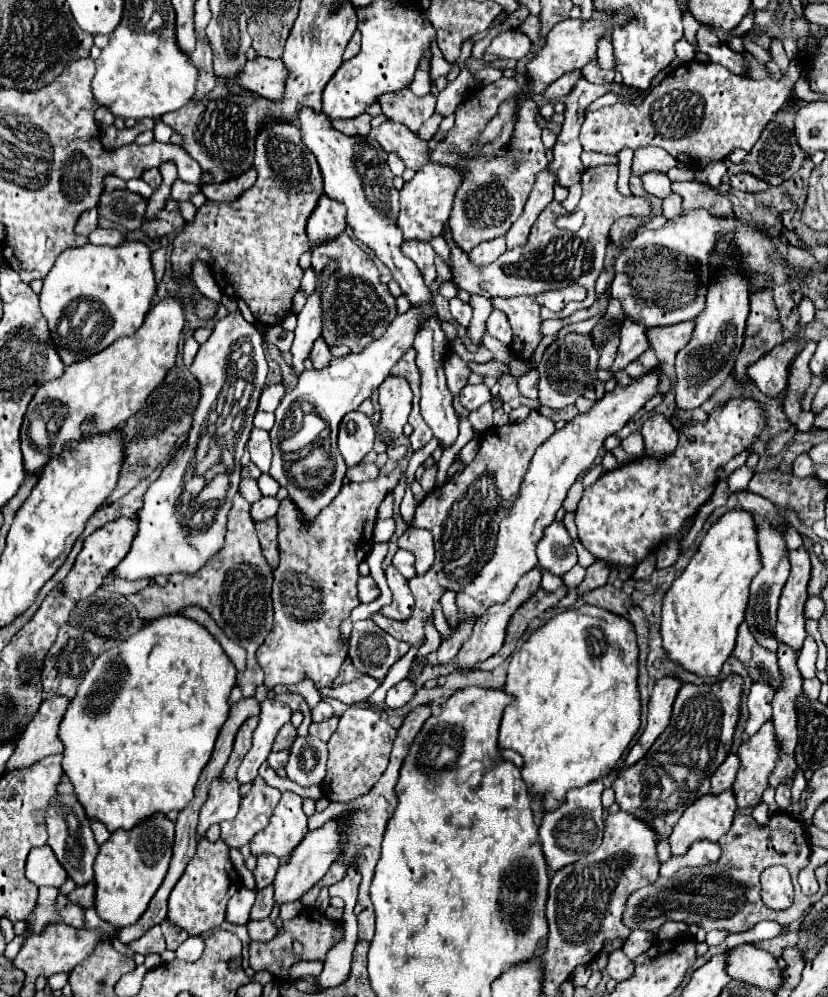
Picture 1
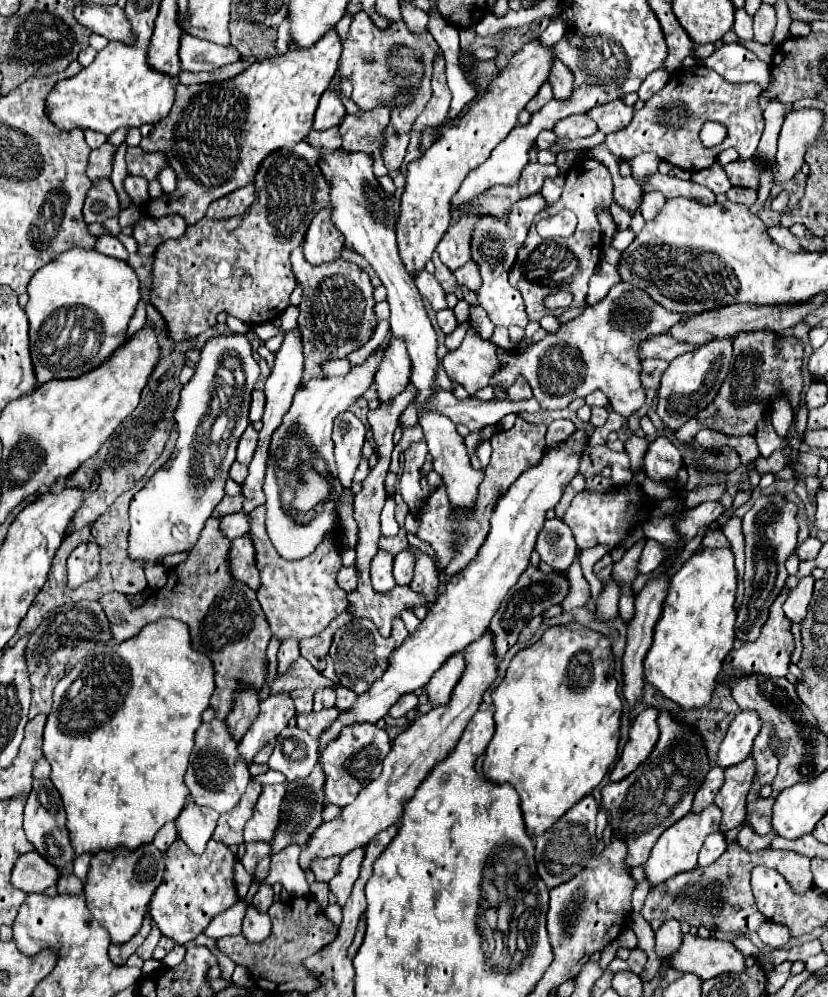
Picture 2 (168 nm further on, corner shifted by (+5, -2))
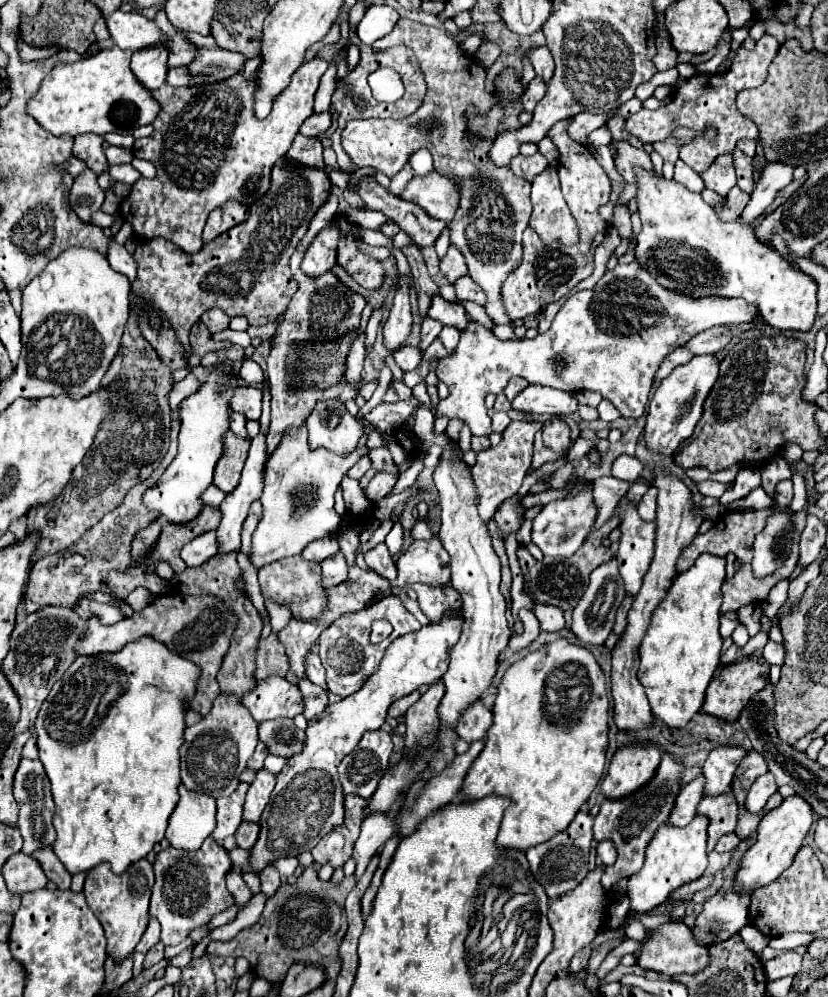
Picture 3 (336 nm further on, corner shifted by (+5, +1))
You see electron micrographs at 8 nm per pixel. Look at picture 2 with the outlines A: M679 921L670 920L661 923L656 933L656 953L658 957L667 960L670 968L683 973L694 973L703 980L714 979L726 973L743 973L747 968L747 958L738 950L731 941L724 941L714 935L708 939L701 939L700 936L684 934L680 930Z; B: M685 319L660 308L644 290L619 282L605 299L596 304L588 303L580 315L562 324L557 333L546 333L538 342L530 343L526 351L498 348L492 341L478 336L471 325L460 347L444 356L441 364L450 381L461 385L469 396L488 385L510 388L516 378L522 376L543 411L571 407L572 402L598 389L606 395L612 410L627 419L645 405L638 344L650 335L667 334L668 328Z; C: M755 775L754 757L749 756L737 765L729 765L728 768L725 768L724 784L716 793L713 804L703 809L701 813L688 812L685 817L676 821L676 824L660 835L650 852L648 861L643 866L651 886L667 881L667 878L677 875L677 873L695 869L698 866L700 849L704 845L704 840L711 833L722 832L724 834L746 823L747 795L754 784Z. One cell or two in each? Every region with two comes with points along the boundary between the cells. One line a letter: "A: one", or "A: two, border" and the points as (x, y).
A: two, border (683, 935), (680, 946), (667, 959)
B: one
C: two, border (713, 804), (722, 813), (719, 825), (720, 831)

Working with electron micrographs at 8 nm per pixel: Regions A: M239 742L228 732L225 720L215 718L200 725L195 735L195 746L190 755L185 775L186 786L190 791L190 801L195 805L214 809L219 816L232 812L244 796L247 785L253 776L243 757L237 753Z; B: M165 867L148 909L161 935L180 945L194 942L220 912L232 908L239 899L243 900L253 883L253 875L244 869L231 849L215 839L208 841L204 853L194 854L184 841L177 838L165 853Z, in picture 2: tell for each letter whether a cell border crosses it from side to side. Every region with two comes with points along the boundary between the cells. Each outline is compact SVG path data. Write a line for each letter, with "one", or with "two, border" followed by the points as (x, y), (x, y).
A: one
B: two, border (236, 858), (232, 866), (232, 876), (239, 898)

